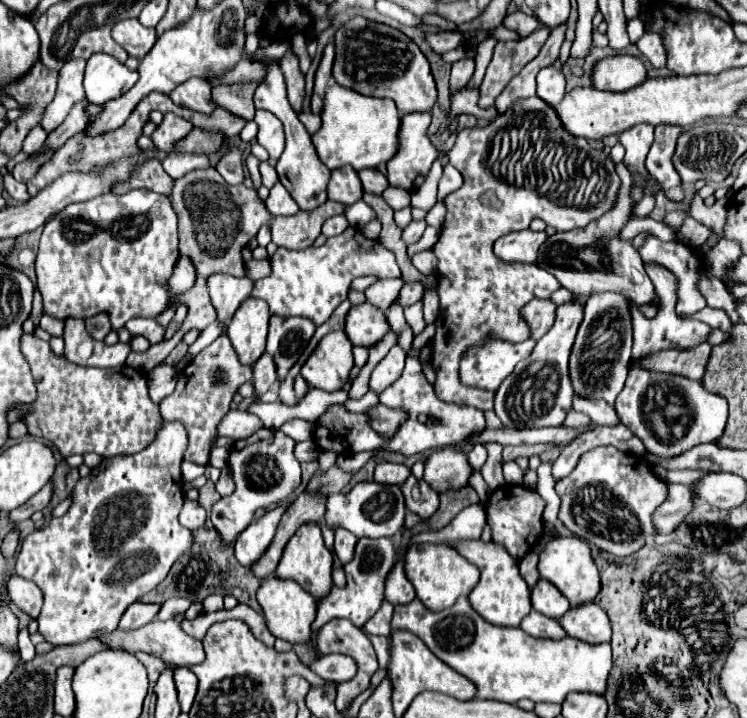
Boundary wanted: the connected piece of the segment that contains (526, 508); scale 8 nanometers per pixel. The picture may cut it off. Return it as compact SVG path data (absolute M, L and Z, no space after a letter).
M504 485L504 487L496 489L494 493L490 493L490 499L488 499L488 505L486 505L488 523L492 527L492 541L504 545L506 551L516 561L520 561L542 535L544 507L546 507L544 499L536 491L526 489L522 485Z

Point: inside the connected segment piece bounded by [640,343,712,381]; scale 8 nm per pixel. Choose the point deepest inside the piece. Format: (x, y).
(693, 364)

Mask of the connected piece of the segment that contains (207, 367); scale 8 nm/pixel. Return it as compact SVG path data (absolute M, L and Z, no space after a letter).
M220 335L214 343L204 347L192 361L196 369L184 371L186 381L178 381L172 395L168 395L160 403L160 413L166 421L180 421L188 433L188 447L184 451L184 459L196 465L208 465L210 457L210 443L216 435L216 427L222 417L230 411L230 403L238 393L240 385L252 379L252 367L242 365L234 347L230 345L228 335Z

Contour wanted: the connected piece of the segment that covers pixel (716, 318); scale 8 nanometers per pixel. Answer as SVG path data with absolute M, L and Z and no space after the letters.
M704 307L702 311L698 311L696 315L692 315L694 319L710 325L712 329L722 329L722 331L730 331L730 319L724 311L720 309L712 309L712 307Z

